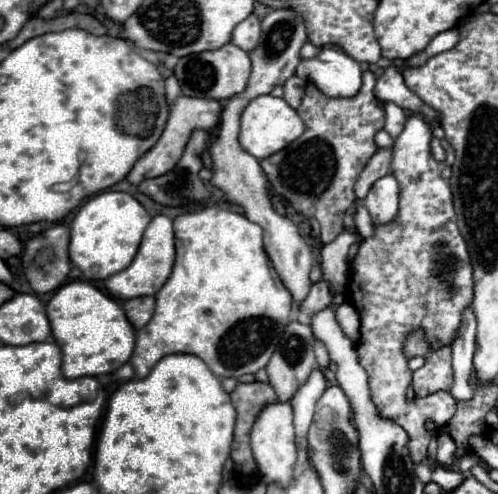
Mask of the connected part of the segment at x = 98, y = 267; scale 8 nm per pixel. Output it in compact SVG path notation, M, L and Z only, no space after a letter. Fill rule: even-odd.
M108 189L80 206L72 220L70 234L70 262L82 270L86 279L92 282L106 280L108 276L124 270L138 252L138 242L142 240L144 228L152 216L146 208L134 200L130 194Z

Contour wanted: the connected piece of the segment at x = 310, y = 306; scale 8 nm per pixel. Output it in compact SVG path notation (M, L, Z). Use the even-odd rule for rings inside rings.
M318 282L310 288L308 296L300 302L300 308L298 308L298 322L302 324L310 324L312 316L318 314L320 310L328 308L332 304L332 298L330 298L330 288L326 286L326 282Z

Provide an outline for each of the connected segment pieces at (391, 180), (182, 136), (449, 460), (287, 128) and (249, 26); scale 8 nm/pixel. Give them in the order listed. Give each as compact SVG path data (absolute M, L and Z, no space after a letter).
M386 174L372 184L370 192L364 198L364 206L368 208L374 224L390 222L396 218L398 194L400 194L400 188L398 188L398 182L392 174Z
M178 96L176 102L174 102L174 106L172 106L172 110L170 110L170 118L166 122L166 128L164 128L160 140L134 164L134 168L126 176L128 182L132 182L132 184L138 186L144 178L156 178L156 176L162 176L162 174L170 172L178 164L178 160L180 160L180 156L182 156L182 152L186 148L186 142L190 140L192 130L196 130L196 128L200 128L200 130L212 130L212 128L216 128L220 112L222 112L220 102L204 100L204 98Z
M441 433L437 437L436 458L438 458L440 464L446 466L452 466L452 464L456 464L460 460L456 456L456 444L454 444L454 440L446 433Z
M266 94L266 96L254 98L246 106L246 110L242 114L242 126L240 126L240 144L254 158L262 160L262 158L268 158L276 152L284 150L298 136L302 136L302 132L304 132L304 122L296 114L296 110L290 108L284 98L276 98L272 94Z
M250 14L246 20L242 20L234 28L230 42L236 44L238 48L250 52L258 44L258 38L260 38L260 20L256 18L256 14Z

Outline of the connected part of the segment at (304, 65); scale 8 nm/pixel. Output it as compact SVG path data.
M322 48L320 54L300 60L296 74L310 80L324 96L350 98L362 86L362 70L356 60L334 48Z

